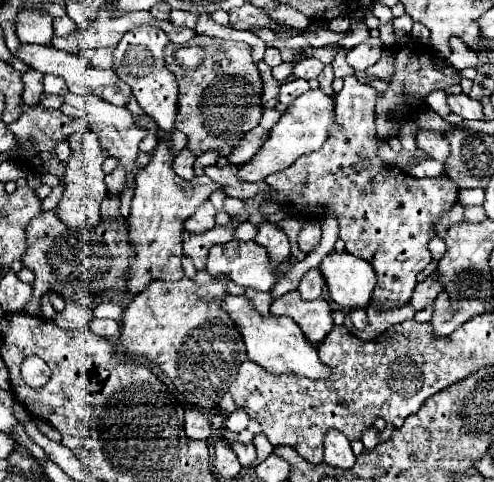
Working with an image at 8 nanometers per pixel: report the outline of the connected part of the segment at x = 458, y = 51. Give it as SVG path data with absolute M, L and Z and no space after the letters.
M450 39L450 49L452 49L452 55L448 57L448 63L450 63L454 69L462 71L462 69L466 69L466 67L478 67L478 57L476 57L476 53L474 53L470 47L466 47L464 43Z

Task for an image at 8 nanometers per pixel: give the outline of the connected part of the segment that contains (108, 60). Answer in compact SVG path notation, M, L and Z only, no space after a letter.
M98 48L88 49L88 62L92 67L100 69L112 69L113 63L113 49Z

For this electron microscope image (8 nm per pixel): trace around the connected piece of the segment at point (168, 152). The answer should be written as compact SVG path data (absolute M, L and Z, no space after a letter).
M182 131L164 133L164 137L158 139L156 147L152 149L150 163L142 167L136 175L136 187L134 187L134 199L130 207L130 241L136 247L136 263L132 263L126 279L126 291L140 293L144 291L152 281L172 281L176 275L176 281L184 277L182 271L182 241L180 231L184 229L184 219L188 219L204 199L208 199L214 191L226 191L220 183L212 181L210 177L200 181L184 181L172 171L174 157L186 147L188 139Z

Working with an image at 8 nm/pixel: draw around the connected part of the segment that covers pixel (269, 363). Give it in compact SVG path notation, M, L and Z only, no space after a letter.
M228 295L226 301L224 301L224 309L232 315L232 319L236 321L236 325L238 325L242 337L244 337L248 359L258 363L268 373L274 373L274 375L294 373L294 375L308 377L308 379L328 379L332 375L332 369L326 363L320 361L316 343L306 339L306 335L294 323L294 319L276 317L276 315L260 317L254 311L252 303L248 303L248 299L244 295L240 295L240 297L238 295Z

